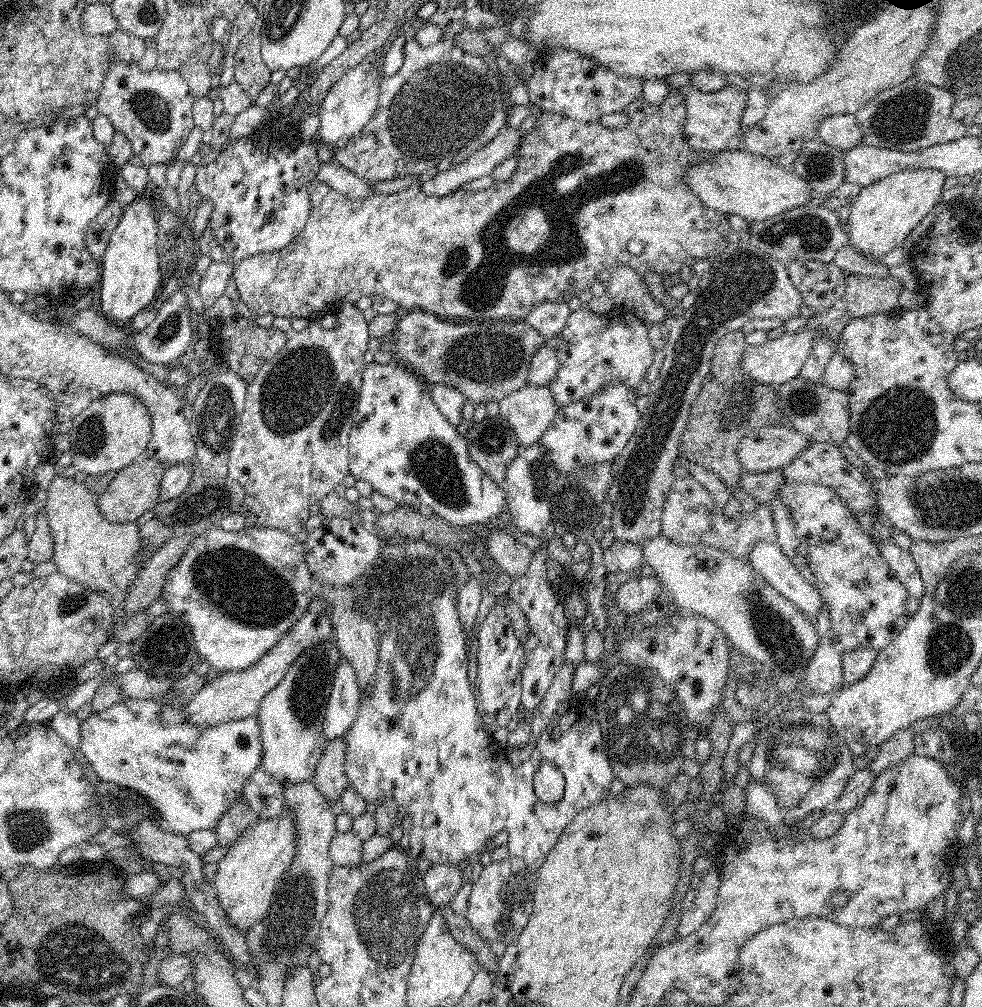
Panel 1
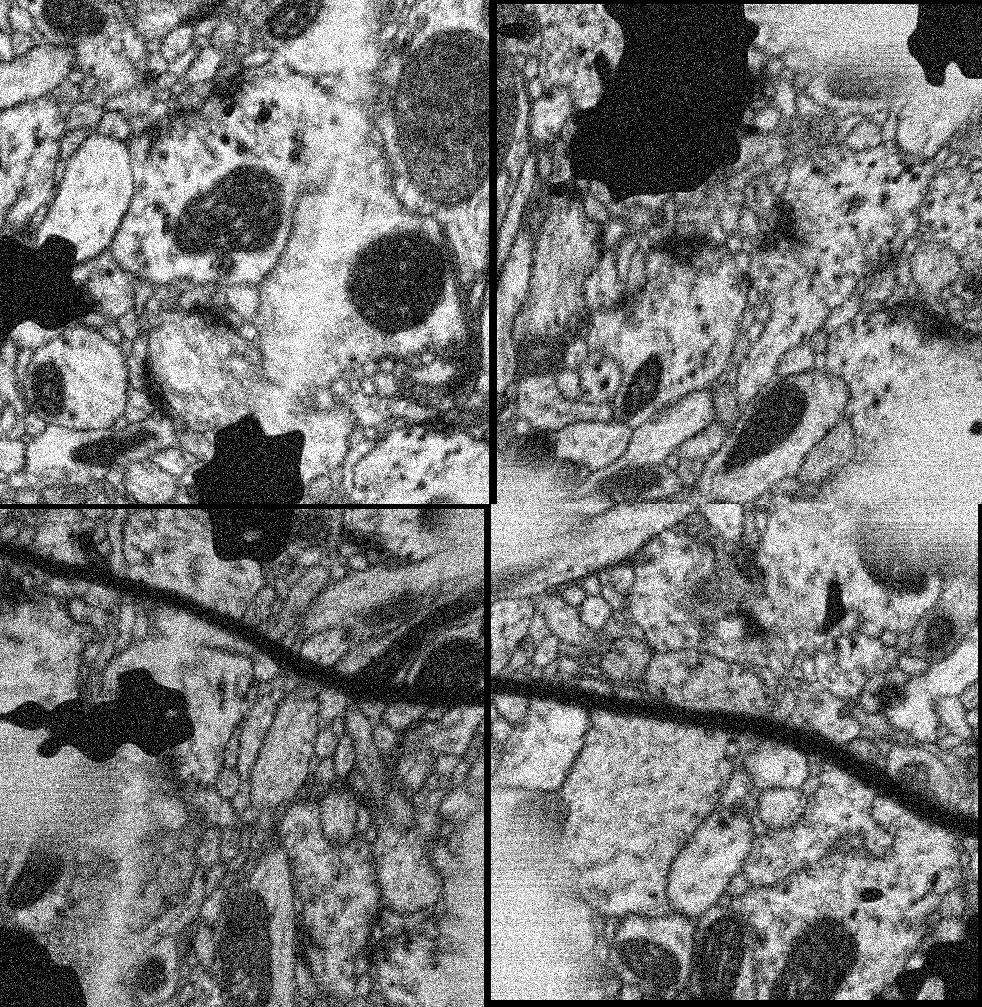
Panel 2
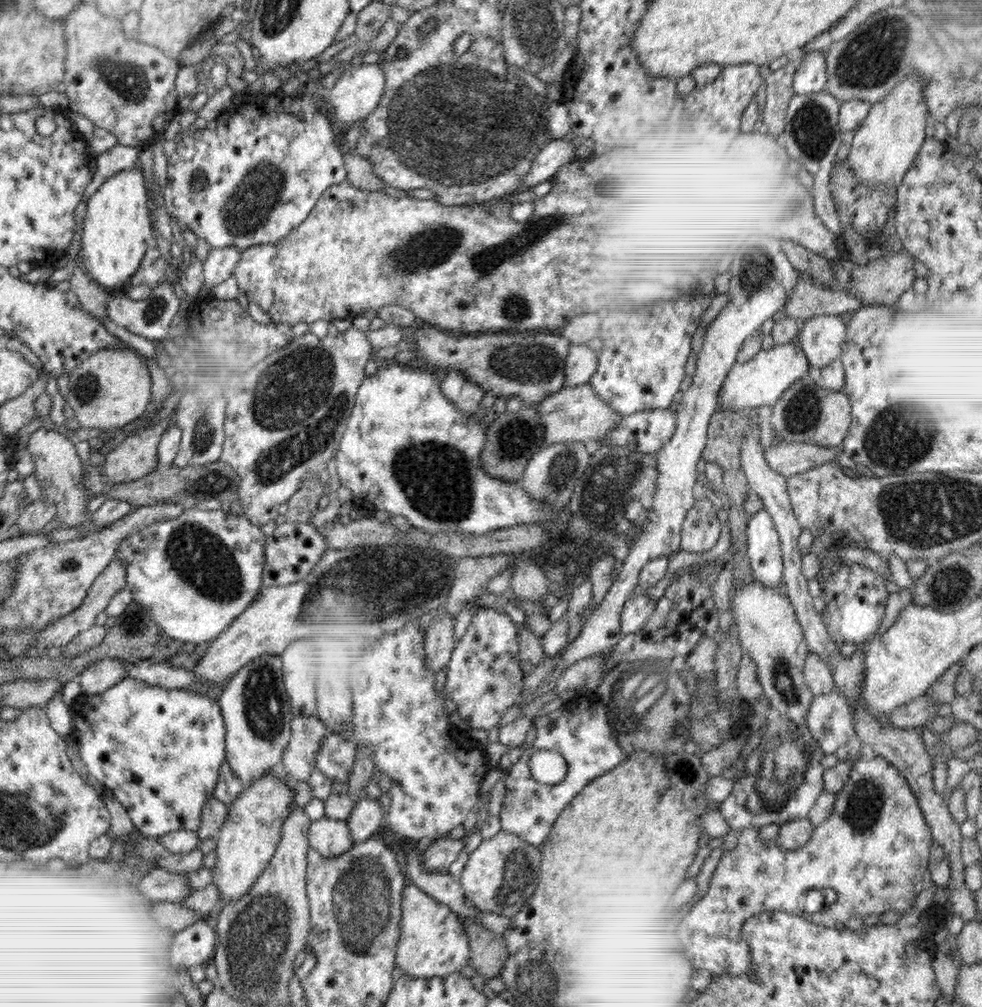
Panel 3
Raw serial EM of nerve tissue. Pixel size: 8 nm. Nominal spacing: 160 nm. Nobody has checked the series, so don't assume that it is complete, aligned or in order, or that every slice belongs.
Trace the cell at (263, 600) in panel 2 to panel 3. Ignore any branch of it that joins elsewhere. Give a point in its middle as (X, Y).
(294, 549)

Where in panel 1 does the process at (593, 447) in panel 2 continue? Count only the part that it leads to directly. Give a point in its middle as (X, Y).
(529, 413)

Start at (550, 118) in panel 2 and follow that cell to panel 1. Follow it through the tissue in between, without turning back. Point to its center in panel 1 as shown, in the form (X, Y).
(481, 165)

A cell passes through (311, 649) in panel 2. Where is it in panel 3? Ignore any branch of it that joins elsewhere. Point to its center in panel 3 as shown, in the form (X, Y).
(299, 661)

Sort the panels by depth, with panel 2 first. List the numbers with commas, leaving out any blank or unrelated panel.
2, 3, 1

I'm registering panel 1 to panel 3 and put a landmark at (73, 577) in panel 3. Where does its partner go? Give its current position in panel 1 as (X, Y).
(86, 606)

